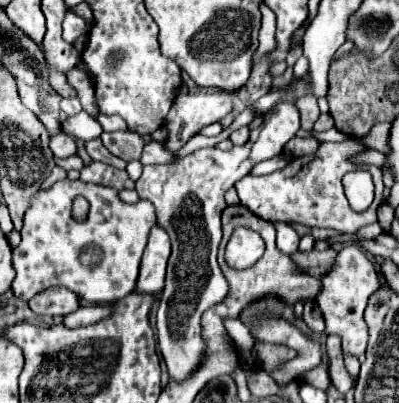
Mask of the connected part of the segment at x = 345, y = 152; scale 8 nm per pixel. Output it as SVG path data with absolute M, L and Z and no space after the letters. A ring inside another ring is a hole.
M346 138L344 142L322 142L312 158L296 158L284 170L272 172L268 176L252 176L248 174L240 182L236 182L236 192L240 196L240 204L250 208L256 216L266 220L290 222L290 224L306 224L306 226L324 226L332 228L340 234L356 234L360 228L376 222L378 206L382 204L382 170L372 164L352 164L350 158L364 152L366 146L360 140ZM366 168L374 178L374 202L364 212L354 212L344 196L342 176L352 170Z

